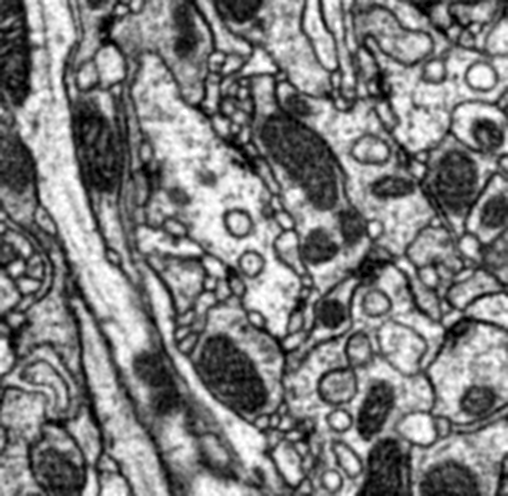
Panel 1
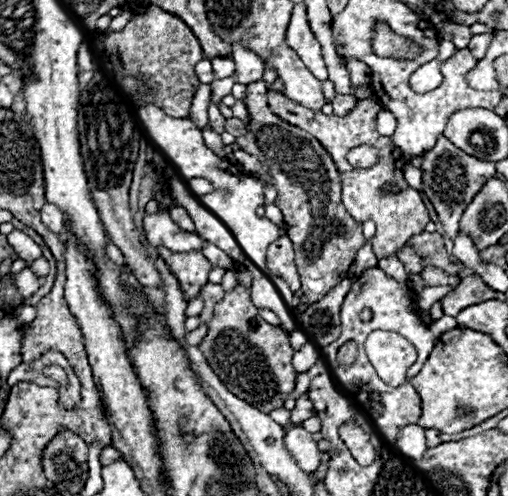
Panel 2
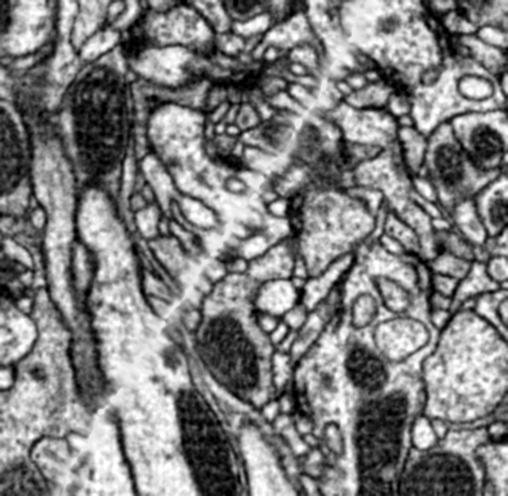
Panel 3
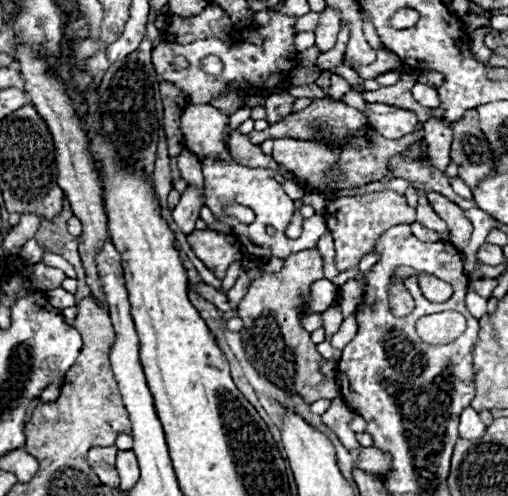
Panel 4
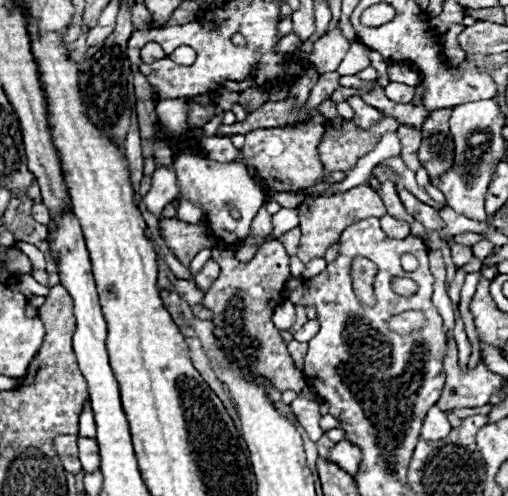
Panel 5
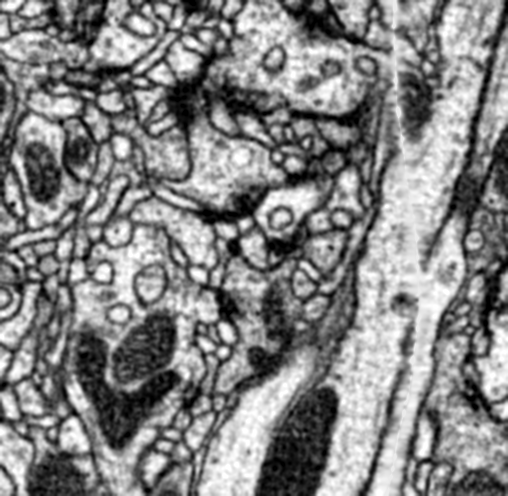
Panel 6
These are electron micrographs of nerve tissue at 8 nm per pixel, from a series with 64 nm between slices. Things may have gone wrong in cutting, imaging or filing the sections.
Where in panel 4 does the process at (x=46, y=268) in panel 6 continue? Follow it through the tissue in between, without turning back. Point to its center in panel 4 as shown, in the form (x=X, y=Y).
(x=489, y=255)

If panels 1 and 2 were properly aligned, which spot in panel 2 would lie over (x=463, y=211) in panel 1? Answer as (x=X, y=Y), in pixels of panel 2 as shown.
(x=456, y=216)

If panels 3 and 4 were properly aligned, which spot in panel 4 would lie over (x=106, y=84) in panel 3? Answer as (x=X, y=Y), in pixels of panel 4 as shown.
(x=132, y=87)

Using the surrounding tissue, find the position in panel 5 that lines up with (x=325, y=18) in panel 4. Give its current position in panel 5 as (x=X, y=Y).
(x=300, y=12)

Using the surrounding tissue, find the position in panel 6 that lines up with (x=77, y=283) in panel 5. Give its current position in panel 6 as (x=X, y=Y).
(x=433, y=310)

